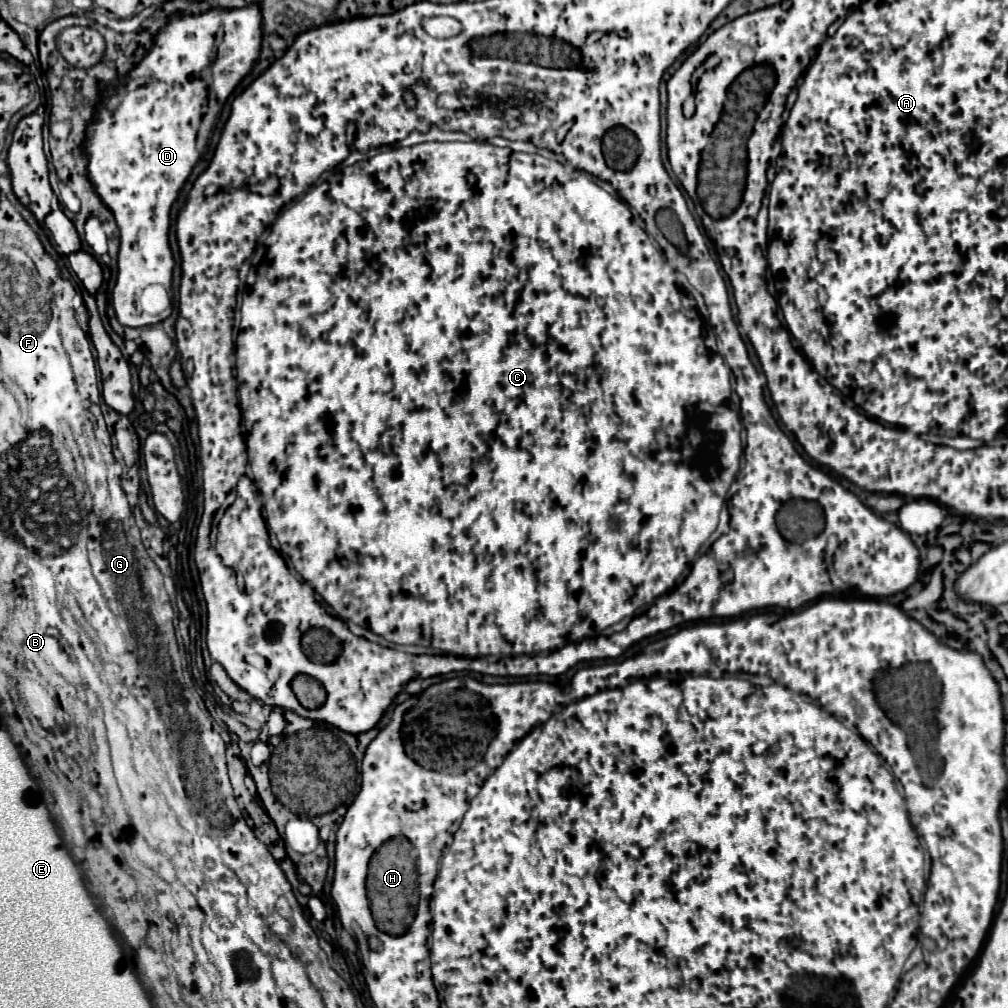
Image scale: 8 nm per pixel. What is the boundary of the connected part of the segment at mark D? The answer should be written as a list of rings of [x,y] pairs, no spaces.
[[[256,4],[238,10],[208,10],[204,14],[178,14],[172,16],[166,28],[156,36],[154,48],[142,58],[142,62],[130,72],[120,88],[108,88],[106,100],[98,108],[98,116],[88,124],[86,154],[90,180],[96,186],[102,202],[114,212],[116,224],[120,228],[120,252],[117,257],[117,281],[112,292],[112,306],[116,310],[118,322],[122,326],[140,328],[152,326],[168,318],[170,310],[162,314],[146,314],[138,302],[140,294],[150,284],[162,284],[166,290],[172,286],[172,266],[174,258],[168,244],[170,228],[170,208],[178,196],[178,190],[190,176],[200,152],[196,148],[196,134],[206,112],[208,86],[198,78],[202,70],[210,70],[216,100],[226,100],[238,82],[250,72],[254,60],[258,58],[258,48],[262,42],[262,16]]]

